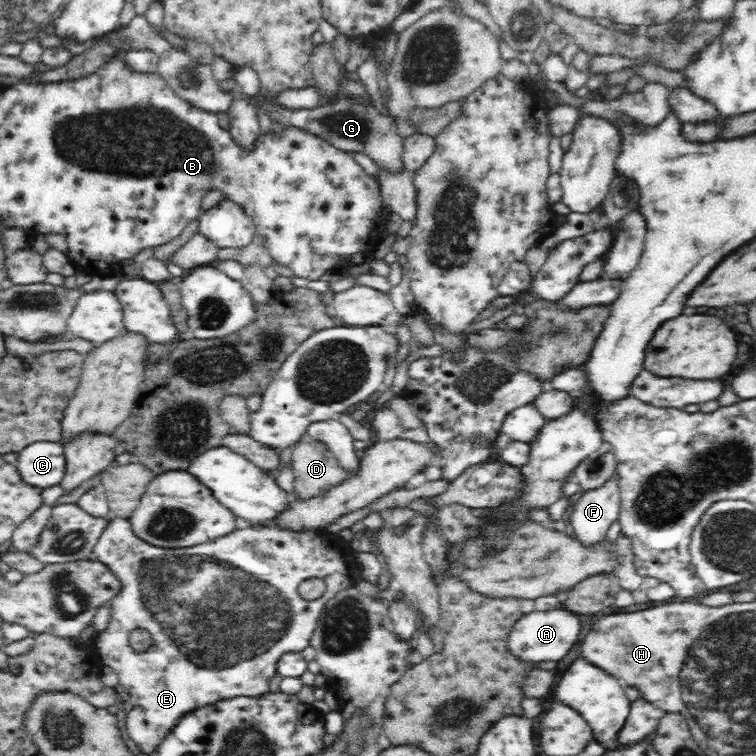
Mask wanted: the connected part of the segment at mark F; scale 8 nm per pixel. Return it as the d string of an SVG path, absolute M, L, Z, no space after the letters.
M615 474L602 488L581 492L574 498L569 522L576 543L591 548L607 541L606 534L621 512L618 486Z

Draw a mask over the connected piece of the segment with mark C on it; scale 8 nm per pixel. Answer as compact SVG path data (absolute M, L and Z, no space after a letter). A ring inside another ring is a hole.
M60 442L30 443L17 454L15 468L24 484L43 490L60 484L64 478L66 462Z

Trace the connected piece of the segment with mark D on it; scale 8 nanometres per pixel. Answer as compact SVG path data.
M303 439L292 447L290 469L294 478L294 489L297 499L308 500L328 492L333 487L343 484L350 476L339 464L338 459L328 448L328 445L319 440Z

